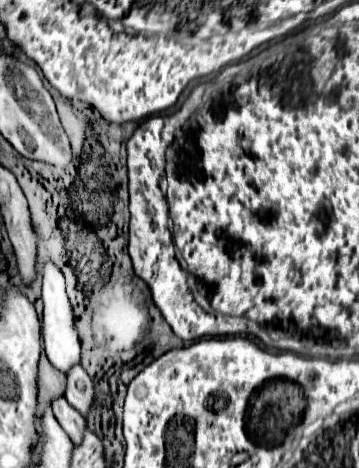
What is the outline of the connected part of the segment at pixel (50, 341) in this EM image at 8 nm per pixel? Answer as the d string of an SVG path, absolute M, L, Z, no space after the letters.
M46 262L42 268L42 300L44 300L44 320L42 320L42 340L44 350L52 366L60 372L68 372L72 366L80 364L80 338L74 326L74 312L64 288L64 276L56 264Z

